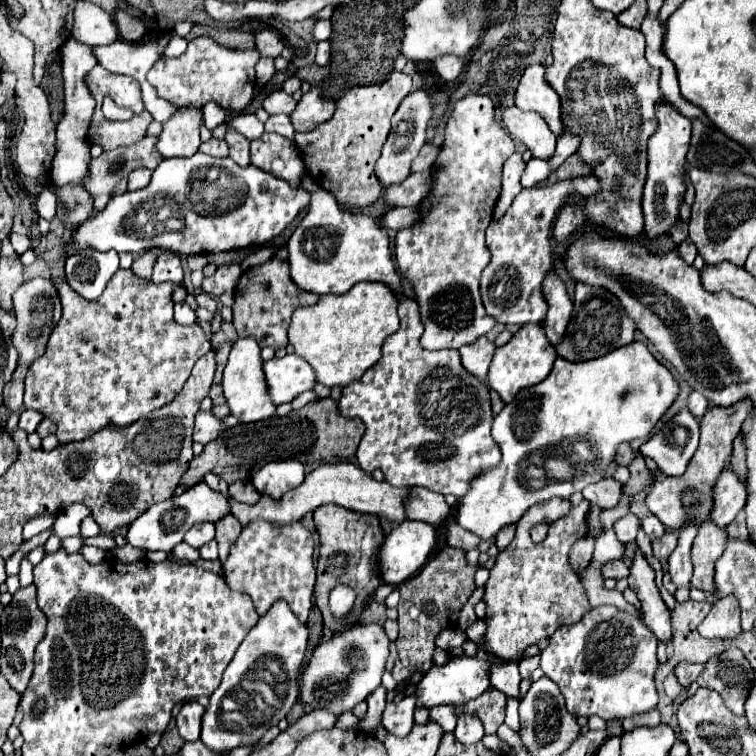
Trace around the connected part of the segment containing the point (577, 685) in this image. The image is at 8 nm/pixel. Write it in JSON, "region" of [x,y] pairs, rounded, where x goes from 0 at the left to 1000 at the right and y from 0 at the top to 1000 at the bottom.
{"region":[[[810,800],[788,803],[767,824],[741,829],[728,843],[728,853],[714,864],[714,882],[722,896],[738,903],[743,919],[749,922],[751,940],[762,948],[791,946],[802,954],[828,951],[844,943],[857,943],[870,930],[865,903],[865,888],[870,882],[868,843],[841,813],[823,811]]]}

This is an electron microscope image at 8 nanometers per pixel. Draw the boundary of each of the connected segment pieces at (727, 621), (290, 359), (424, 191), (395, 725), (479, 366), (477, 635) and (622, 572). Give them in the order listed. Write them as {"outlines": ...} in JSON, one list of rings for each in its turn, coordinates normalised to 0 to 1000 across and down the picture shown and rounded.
{"outlines":[[[[963,787],[942,800],[942,808],[923,829],[934,845],[971,845],[981,837],[979,832],[979,803],[971,787]]],[[[378,470],[373,475],[362,472],[360,478],[352,478],[349,493],[365,536],[384,533],[397,520],[410,517],[418,509],[415,488],[394,470]]],[[[545,229],[529,247],[519,247],[519,253],[508,253],[508,266],[519,274],[550,274],[556,263],[563,263],[571,253],[571,229]]],[[[537,919],[532,927],[516,927],[511,933],[505,959],[511,967],[519,967],[519,972],[534,975],[548,959],[548,938],[550,938],[550,919]]],[[[635,446],[630,454],[608,459],[608,472],[614,480],[614,488],[624,496],[630,496],[632,501],[643,501],[648,478],[653,472],[653,462],[656,456],[651,451],[646,451],[643,446]]],[[[632,819],[627,827],[622,827],[616,832],[616,840],[627,848],[627,851],[638,851],[638,843],[640,843],[640,821]]],[[[815,739],[815,742],[807,742],[796,750],[796,758],[799,763],[810,763],[810,766],[828,766],[833,761],[828,745],[823,739]]]]}

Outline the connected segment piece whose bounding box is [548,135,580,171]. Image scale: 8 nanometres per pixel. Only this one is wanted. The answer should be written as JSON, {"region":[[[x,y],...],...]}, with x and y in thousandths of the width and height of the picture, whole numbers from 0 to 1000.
{"region":[[[743,179],[743,181],[738,181],[738,187],[735,187],[735,197],[733,197],[733,205],[725,210],[725,216],[728,216],[728,224],[730,226],[735,226],[759,200],[762,200],[762,194],[765,194],[765,184],[759,181],[759,179]]]}

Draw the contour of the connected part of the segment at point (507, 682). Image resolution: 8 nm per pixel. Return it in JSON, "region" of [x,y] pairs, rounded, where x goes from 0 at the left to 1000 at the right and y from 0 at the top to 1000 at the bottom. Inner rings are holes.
{"region":[[[656,877],[651,885],[651,906],[669,921],[685,923],[689,902],[683,877]]]}

